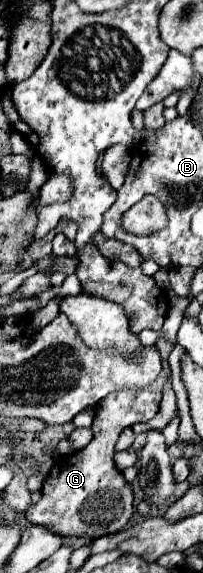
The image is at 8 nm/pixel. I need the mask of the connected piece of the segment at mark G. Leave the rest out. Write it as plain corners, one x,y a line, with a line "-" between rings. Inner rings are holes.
158,337
156,349
164,359
160,377
148,389
138,389
138,391
120,389
104,397
104,401
100,401
92,423
94,431
92,441
84,449
56,459
54,467
50,469
44,481
42,499
34,503
26,513
26,519
30,523
44,525
58,535
90,537
90,539
118,533
120,529
126,527
126,523
132,517
134,495
130,485
124,481
122,473
114,465
114,445
124,427
130,427
134,423
146,423
158,413
158,405
162,399
162,385
170,373
168,355
172,353
172,343
166,337

